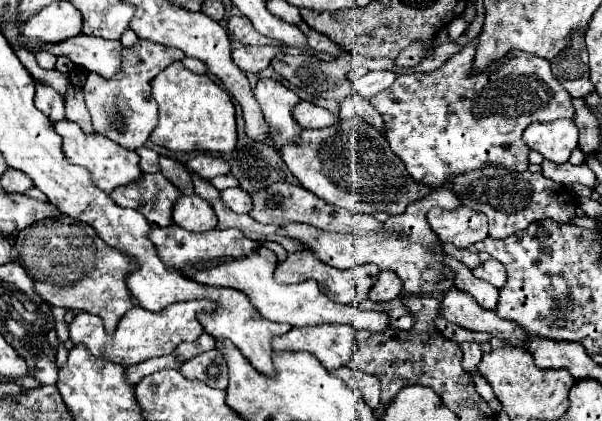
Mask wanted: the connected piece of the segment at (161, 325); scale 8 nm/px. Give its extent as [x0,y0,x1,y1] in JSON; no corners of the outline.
[69,299,217,365]

